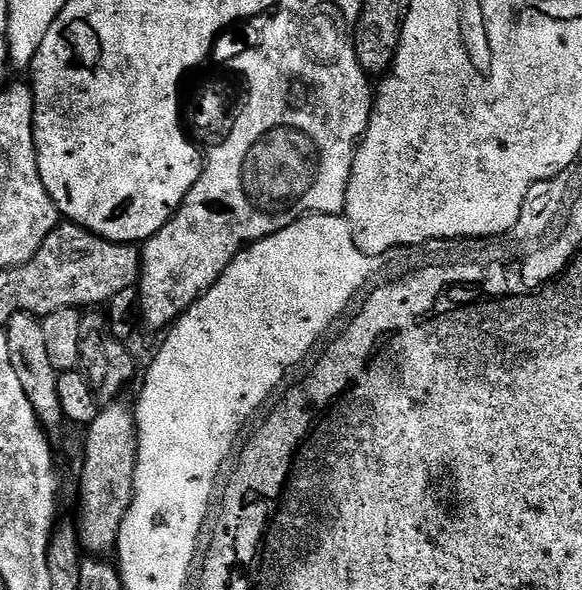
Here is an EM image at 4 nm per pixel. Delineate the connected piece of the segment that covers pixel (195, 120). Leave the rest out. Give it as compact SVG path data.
M211 64L184 67L183 73L175 77L175 106L181 110L182 124L189 130L195 144L204 150L217 147L230 133L236 132L247 99L247 85L242 74L236 71L219 73L218 67Z

